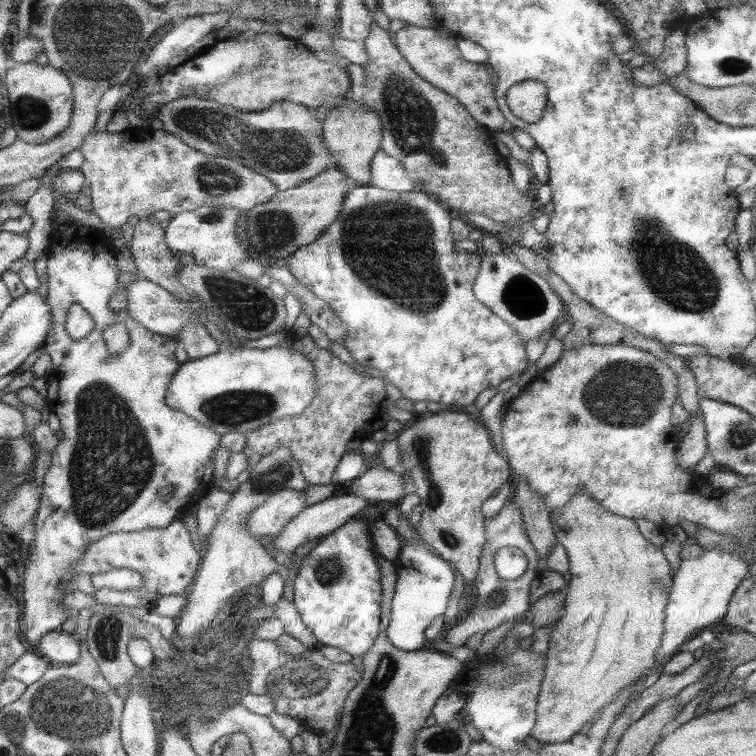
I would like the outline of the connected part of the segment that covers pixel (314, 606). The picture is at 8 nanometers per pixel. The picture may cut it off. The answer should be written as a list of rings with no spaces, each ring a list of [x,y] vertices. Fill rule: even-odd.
[[[353,518],[333,532],[323,535],[317,545],[304,556],[293,580],[293,599],[300,620],[311,631],[319,646],[334,646],[352,657],[362,656],[373,644],[379,632],[381,588],[376,566],[376,553],[369,539],[371,520]]]

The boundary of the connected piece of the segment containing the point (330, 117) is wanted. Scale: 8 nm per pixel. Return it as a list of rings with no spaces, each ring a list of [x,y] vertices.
[[[349,97],[342,101],[340,106],[328,109],[322,122],[322,139],[331,155],[332,166],[341,169],[345,175],[345,187],[348,189],[369,182],[369,162],[373,154],[380,150],[382,138],[379,117],[360,102],[355,102]]]

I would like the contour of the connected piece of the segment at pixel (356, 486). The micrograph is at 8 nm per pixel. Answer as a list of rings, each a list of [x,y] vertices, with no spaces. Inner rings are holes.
[[[381,466],[368,468],[349,483],[350,494],[361,496],[373,503],[393,502],[405,495],[405,482],[399,474]]]

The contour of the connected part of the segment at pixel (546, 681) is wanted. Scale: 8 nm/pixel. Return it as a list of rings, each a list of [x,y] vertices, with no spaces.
[[[585,491],[573,493],[571,499],[569,499],[565,505],[553,509],[550,514],[549,520],[550,523],[553,524],[552,530],[554,531],[556,544],[561,545],[563,550],[565,550],[568,559],[568,573],[571,578],[569,578],[569,582],[567,582],[566,586],[568,592],[564,596],[562,615],[554,624],[551,633],[549,633],[549,647],[547,647],[547,651],[545,651],[543,677],[541,678],[534,710],[535,722],[533,727],[531,727],[529,736],[542,743],[559,744],[568,741],[573,734],[580,732],[587,728],[589,724],[593,723],[593,721],[597,719],[597,713],[601,711],[601,707],[605,707],[609,701],[613,701],[617,692],[620,692],[623,688],[631,684],[636,684],[639,677],[645,678],[647,674],[655,671],[655,651],[657,651],[657,647],[659,647],[661,635],[663,634],[662,621],[664,620],[664,607],[667,602],[667,595],[669,595],[672,576],[668,563],[663,557],[659,546],[649,544],[649,542],[645,540],[641,533],[639,533],[634,519],[615,516],[615,514],[601,509],[599,504],[591,499],[589,493]]]

